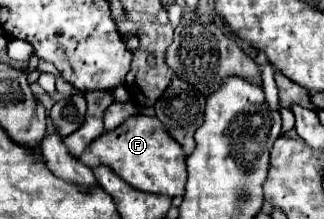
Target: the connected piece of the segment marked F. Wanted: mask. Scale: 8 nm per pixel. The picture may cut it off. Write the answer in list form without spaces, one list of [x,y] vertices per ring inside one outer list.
[[[147,115],[129,117],[117,129],[97,137],[81,153],[79,161],[91,169],[105,165],[133,189],[145,193],[159,193],[169,197],[181,197],[185,193],[187,169],[185,169],[183,149],[179,147],[179,143],[175,143],[175,139],[171,139],[171,135],[167,135],[165,127],[159,123],[157,117],[147,117]]]

